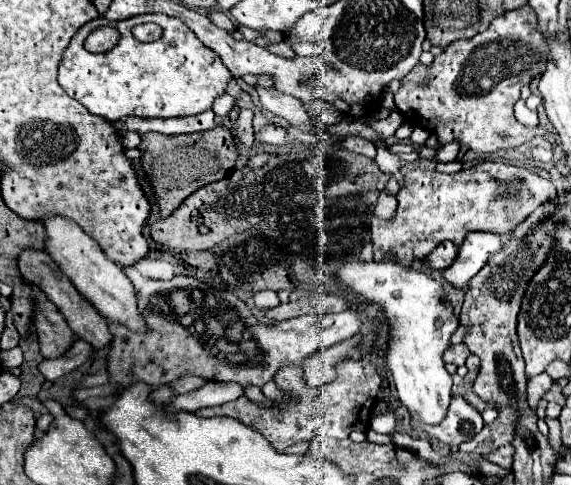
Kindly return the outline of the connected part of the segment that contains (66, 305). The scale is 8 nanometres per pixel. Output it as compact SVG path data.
M25 248L19 256L17 256L17 268L21 272L21 276L27 280L27 282L33 282L37 284L45 294L47 298L59 308L59 312L65 316L69 328L79 336L83 338L85 342L89 342L93 348L103 348L105 344L111 342L111 330L109 330L109 324L107 320L93 308L89 306L81 296L79 292L75 290L75 286L61 274L61 270L49 260L49 256L45 256L45 252L39 252L39 250L33 250L33 248Z

